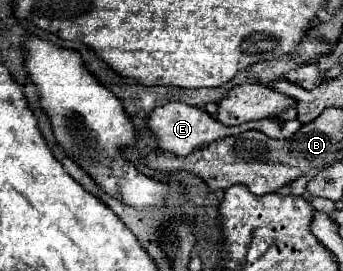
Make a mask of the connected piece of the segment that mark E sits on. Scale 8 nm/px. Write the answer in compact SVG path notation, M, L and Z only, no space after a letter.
M169 102L169 104L161 106L161 108L155 108L149 114L147 128L155 136L155 146L159 150L173 152L177 156L187 156L187 154L191 154L191 152L195 152L199 148L205 148L213 140L219 140L219 138L225 138L225 136L233 134L229 126L223 126L221 122L215 122L213 116L209 116L203 108L181 104L181 102Z

